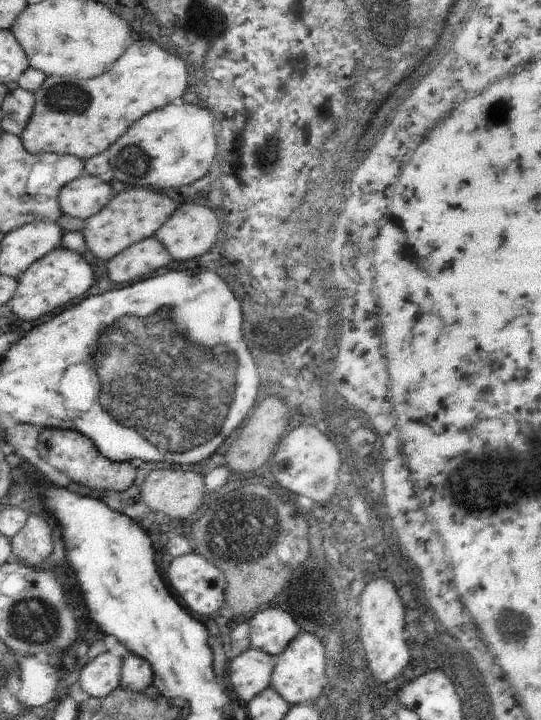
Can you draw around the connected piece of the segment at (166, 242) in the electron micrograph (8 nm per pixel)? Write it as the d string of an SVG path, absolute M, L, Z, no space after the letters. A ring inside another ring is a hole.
M186 202L179 205L176 212L155 232L154 236L166 247L173 260L186 262L204 256L212 246L215 246L220 232L220 221L215 211L204 205Z

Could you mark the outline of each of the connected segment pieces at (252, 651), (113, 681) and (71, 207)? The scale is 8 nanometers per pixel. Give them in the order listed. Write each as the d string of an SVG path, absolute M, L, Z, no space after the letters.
M250 647L228 664L228 678L239 698L251 701L269 687L277 657L264 650Z
M109 651L101 653L81 671L81 688L92 697L107 697L119 687L122 665L122 657L112 655Z
M82 176L60 189L59 203L63 214L87 221L112 199L112 186L97 176Z

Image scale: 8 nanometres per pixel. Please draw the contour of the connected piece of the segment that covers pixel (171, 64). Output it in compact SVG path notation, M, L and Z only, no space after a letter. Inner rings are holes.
M131 40L112 70L98 78L50 75L34 93L35 107L20 138L30 154L76 155L87 161L104 153L137 120L182 96L186 86L188 68L184 60L148 40Z

